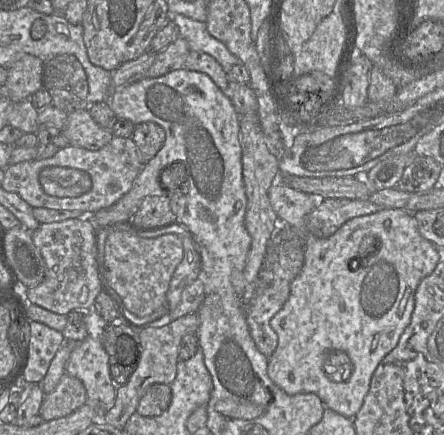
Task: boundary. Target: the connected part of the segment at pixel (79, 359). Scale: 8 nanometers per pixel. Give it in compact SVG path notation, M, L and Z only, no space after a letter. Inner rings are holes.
M88 336L70 354L65 373L82 381L87 402L104 417L115 403L117 387L110 374L109 355L100 340Z

